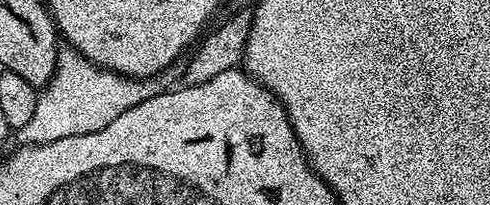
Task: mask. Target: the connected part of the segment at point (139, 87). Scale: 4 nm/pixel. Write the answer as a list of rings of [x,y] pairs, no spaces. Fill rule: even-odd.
[[[63,47],[59,51],[52,78],[39,91],[31,120],[17,129],[17,143],[22,146],[43,144],[56,142],[56,138],[72,138],[76,134],[92,134],[96,130],[104,130],[104,126],[120,118],[124,110],[132,110],[132,106],[140,106],[140,102],[163,91],[164,84],[160,81],[158,78],[142,79],[123,76],[121,72],[109,72],[107,68],[99,68],[73,48]]]

